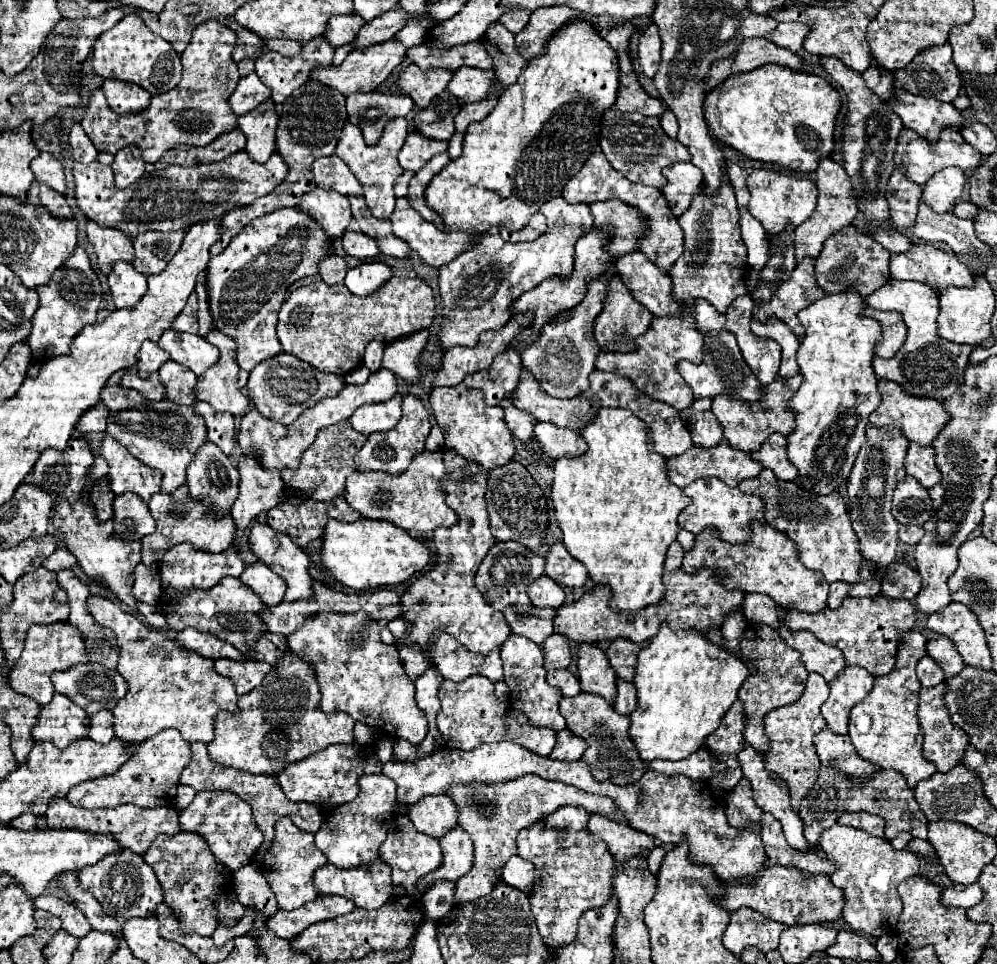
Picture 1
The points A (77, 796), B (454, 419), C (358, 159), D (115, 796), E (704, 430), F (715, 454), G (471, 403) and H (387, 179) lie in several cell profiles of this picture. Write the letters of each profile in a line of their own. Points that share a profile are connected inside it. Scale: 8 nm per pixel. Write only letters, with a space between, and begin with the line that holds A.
A D
B G
C H
E
F

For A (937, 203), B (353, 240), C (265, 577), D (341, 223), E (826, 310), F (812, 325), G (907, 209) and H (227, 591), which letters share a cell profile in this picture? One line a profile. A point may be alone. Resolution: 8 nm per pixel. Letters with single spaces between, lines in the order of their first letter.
A
B
C
D
E F
G
H

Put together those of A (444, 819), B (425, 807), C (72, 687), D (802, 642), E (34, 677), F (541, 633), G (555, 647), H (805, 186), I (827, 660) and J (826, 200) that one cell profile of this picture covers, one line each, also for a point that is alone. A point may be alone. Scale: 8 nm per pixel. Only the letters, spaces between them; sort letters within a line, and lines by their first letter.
A B
C
D I
E
F
G
H
J

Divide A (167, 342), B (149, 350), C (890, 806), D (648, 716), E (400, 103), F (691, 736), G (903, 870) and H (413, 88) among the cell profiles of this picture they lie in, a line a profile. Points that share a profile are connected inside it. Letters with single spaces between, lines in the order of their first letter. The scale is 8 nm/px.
A
B
C
D F
E
G
H

